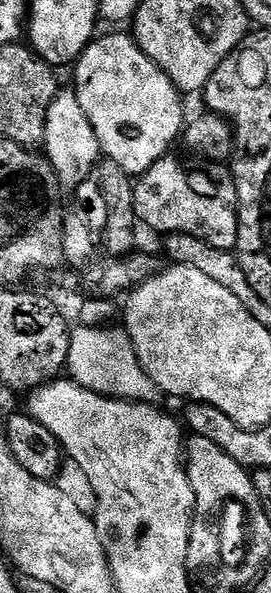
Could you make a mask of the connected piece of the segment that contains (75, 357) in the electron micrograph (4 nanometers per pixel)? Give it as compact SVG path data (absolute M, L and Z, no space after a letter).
M78 325L70 333L70 352L66 362L69 378L101 395L111 395L113 399L133 399L140 403L154 403L160 390L154 383L149 373L142 367L138 360L138 354L134 348L134 342L125 329L114 328L114 325L83 326Z

